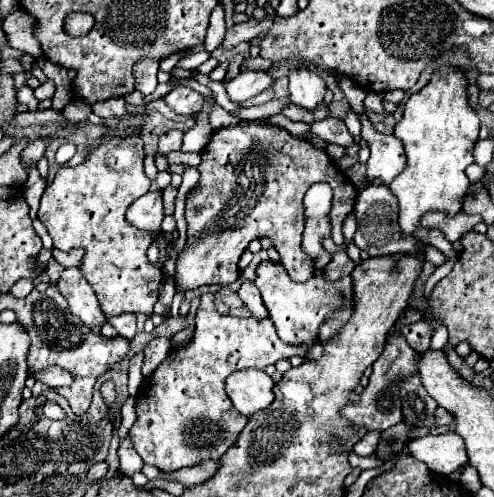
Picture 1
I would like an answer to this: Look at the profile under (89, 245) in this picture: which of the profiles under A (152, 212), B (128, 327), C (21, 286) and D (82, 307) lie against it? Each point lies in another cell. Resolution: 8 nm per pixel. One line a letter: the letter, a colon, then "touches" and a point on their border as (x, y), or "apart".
A: touches (132, 224)
B: touches (121, 314)
C: apart
D: touches (93, 291)

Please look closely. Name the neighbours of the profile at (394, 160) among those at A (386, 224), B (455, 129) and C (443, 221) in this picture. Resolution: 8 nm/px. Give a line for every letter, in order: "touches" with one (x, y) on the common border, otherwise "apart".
A: touches (378, 182)
B: touches (404, 156)
C: apart

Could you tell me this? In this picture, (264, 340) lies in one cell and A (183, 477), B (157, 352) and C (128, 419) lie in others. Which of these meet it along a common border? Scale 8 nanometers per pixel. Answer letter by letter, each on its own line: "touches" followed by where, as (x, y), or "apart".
A: touches (180, 468)
B: touches (159, 364)
C: touches (136, 415)

